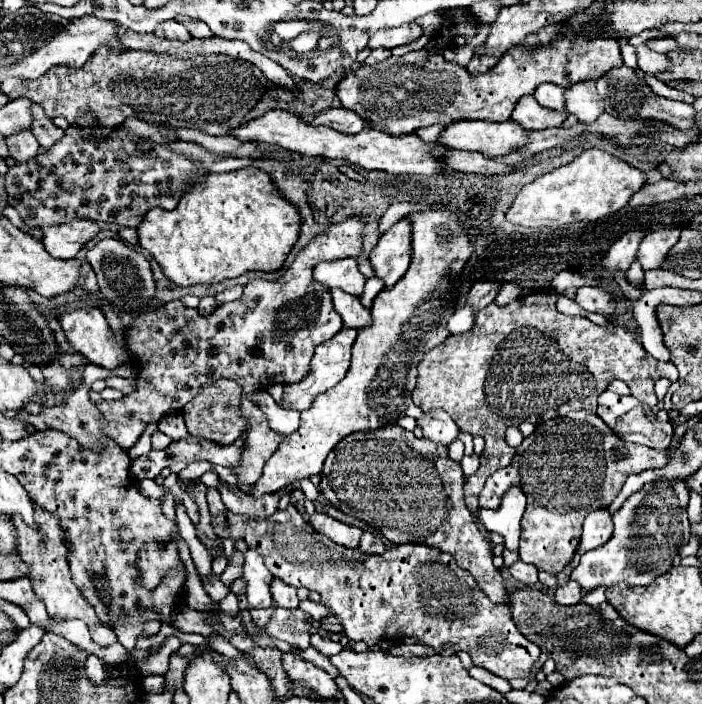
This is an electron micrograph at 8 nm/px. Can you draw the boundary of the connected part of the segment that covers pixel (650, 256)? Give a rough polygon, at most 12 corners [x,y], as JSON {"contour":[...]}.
{"contour":[[680,230],[650,232],[638,248],[642,270],[658,270]]}

